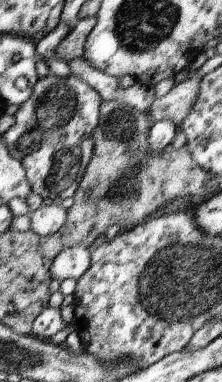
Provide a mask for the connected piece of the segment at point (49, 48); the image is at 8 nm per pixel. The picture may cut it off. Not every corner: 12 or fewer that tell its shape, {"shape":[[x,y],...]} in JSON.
{"shape":[[59,22],[39,42],[37,58],[45,62],[51,76],[71,76],[67,62],[57,56],[57,46],[69,28]]}

